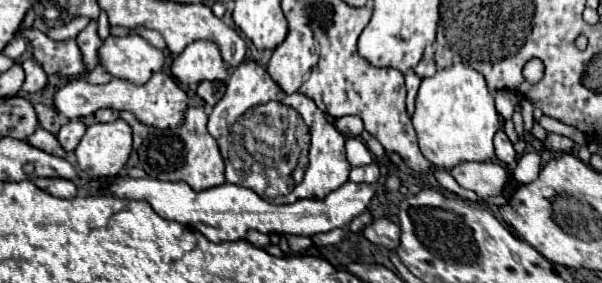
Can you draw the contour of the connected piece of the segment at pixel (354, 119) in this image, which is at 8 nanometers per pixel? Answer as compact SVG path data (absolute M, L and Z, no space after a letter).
M345 116L335 120L335 126L347 136L347 138L359 138L363 134L363 120L359 116Z

